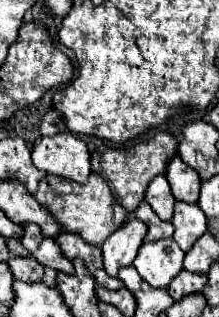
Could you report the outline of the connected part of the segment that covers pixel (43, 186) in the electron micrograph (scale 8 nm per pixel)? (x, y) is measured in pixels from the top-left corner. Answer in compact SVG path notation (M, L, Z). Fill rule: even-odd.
M97 173L89 175L89 181L85 185L61 179L57 175L47 175L41 183L39 189L35 193L35 197L39 199L39 203L53 213L53 217L57 219L57 223L61 223L61 227L69 233L77 233L81 235L87 243L93 245L101 245L113 231L117 231L125 219L127 219L127 211L117 203L117 199L113 197L109 185L105 183L105 179Z

